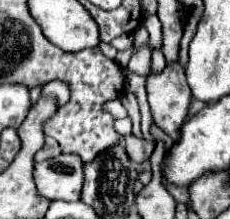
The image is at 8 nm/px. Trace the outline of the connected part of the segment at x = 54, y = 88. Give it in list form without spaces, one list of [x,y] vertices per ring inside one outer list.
[[[55,80],[43,87],[42,95],[57,97],[58,107],[63,106],[70,98],[70,88],[68,84]]]

